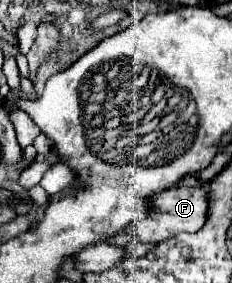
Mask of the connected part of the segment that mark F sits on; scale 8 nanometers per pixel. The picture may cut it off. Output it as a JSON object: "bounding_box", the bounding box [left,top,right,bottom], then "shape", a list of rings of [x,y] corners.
{"bounding_box":[122,187,208,243],"shape":[[[172,187],[168,191],[160,191],[152,195],[152,211],[148,213],[148,219],[130,223],[122,233],[130,235],[140,243],[160,243],[160,239],[174,237],[180,231],[186,233],[196,233],[204,223],[206,223],[206,213],[208,213],[208,197],[206,197],[204,187]]]}

